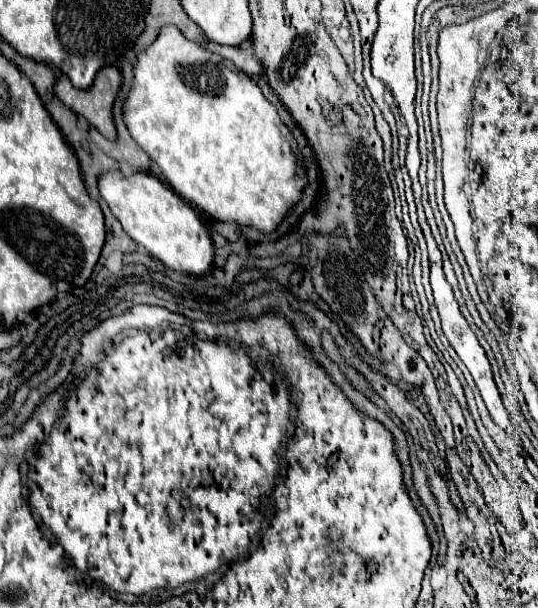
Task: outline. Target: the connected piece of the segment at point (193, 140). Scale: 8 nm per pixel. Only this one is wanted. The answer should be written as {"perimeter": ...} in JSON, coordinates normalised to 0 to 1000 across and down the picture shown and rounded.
{"perimeter":[[[303,43],[296,63],[266,89],[258,89],[258,102],[251,109],[247,145],[243,145],[243,155],[232,168],[232,204],[243,217],[243,224],[255,230],[255,237],[266,240],[266,247],[296,270],[314,306],[333,322],[359,332],[362,339],[381,345],[392,359],[411,362],[411,365],[441,365],[444,372],[463,372],[463,375],[474,375],[474,378],[493,382],[493,385],[507,382],[519,372],[519,365],[530,359],[530,352],[563,326],[563,313],[574,303],[571,289],[559,293],[552,286],[552,276],[556,276],[552,273],[552,230],[545,227],[541,214],[519,194],[515,178],[489,158],[485,145],[452,115],[437,112],[433,102],[426,102],[426,99],[411,95],[407,89],[396,89],[385,79],[340,63],[340,56],[333,56],[333,49],[325,49],[325,43]]]}

